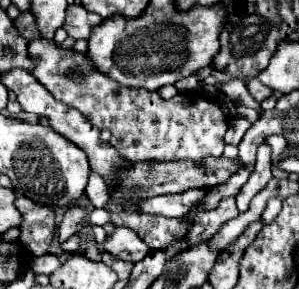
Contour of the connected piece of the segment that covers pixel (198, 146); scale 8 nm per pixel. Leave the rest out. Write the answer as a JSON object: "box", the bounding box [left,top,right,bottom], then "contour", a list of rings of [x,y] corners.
{"box":[28,39,228,161],"contour":[[[44,39],[28,43],[28,55],[34,61],[34,69],[30,71],[34,79],[56,99],[78,109],[98,129],[110,129],[110,145],[128,161],[162,161],[162,157],[192,157],[200,161],[208,155],[222,155],[228,119],[218,103],[200,95],[176,95],[164,101],[158,93],[120,87],[106,75],[98,75],[86,53],[58,49],[56,45],[40,47],[40,43]]]}

